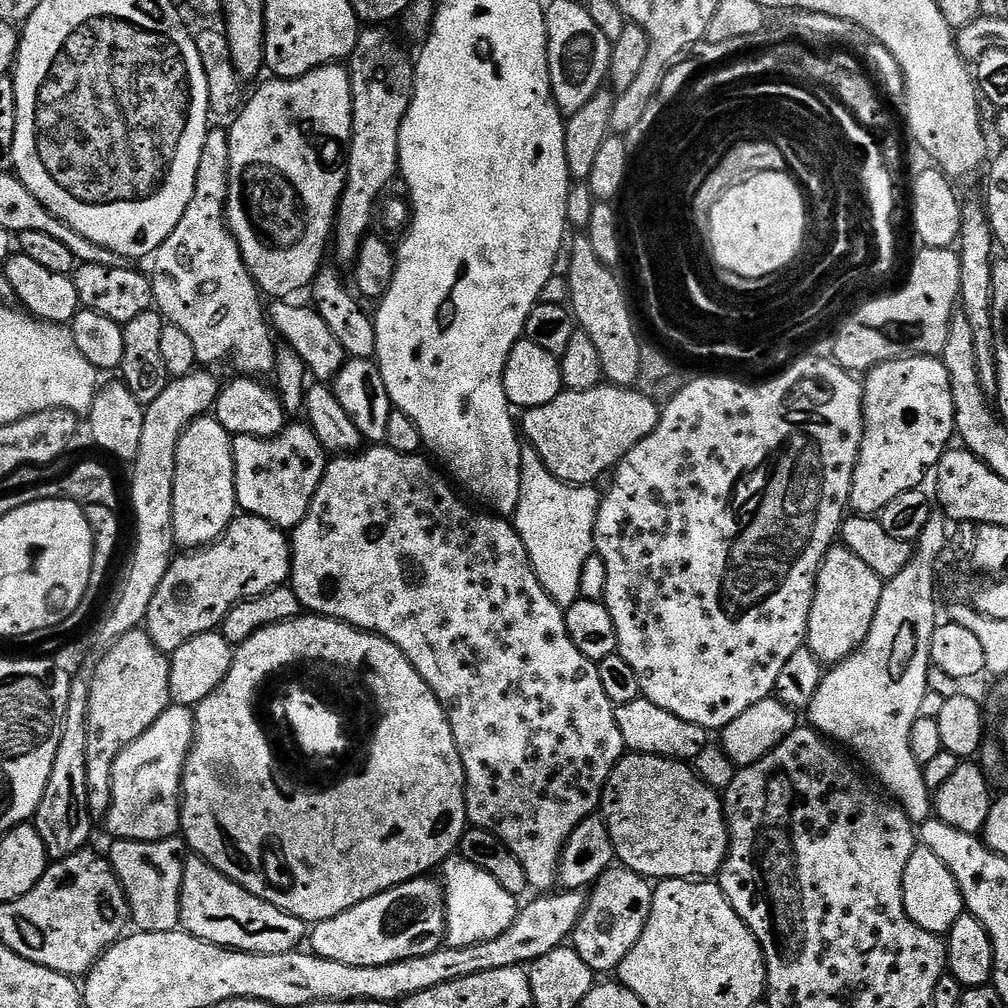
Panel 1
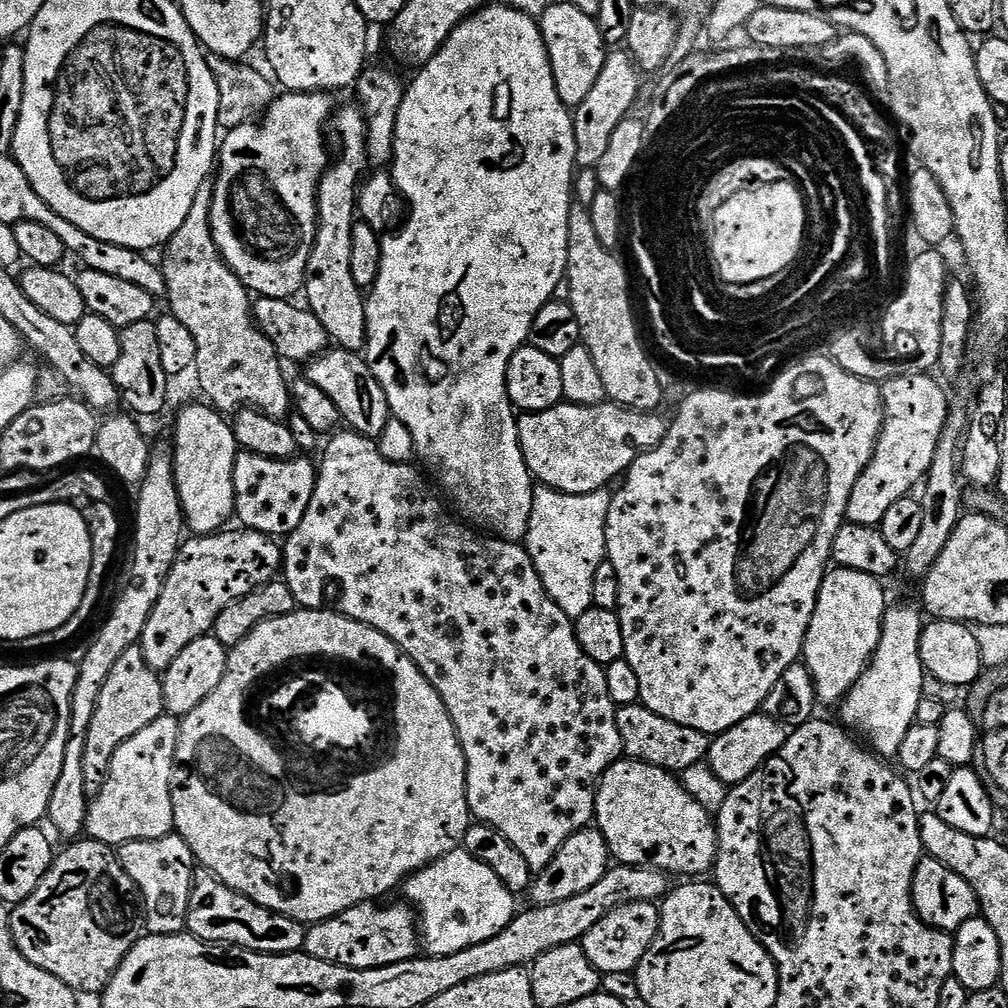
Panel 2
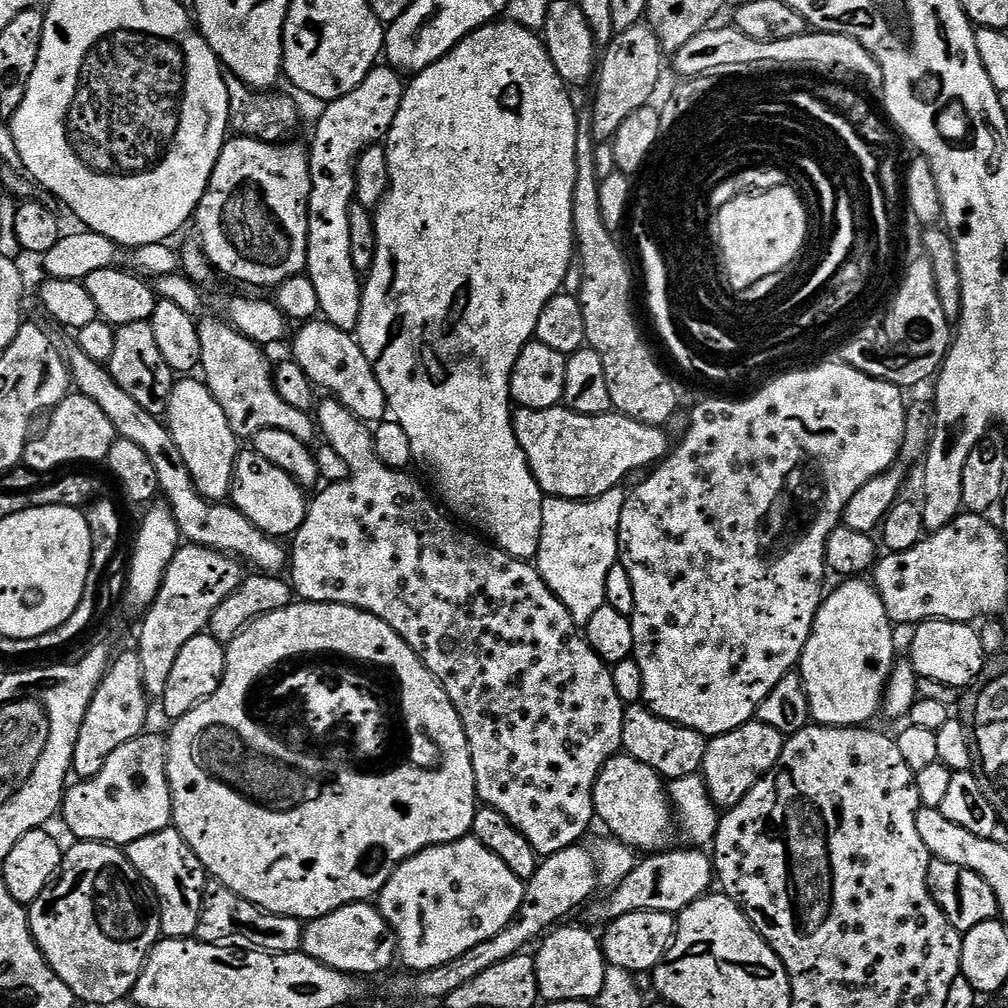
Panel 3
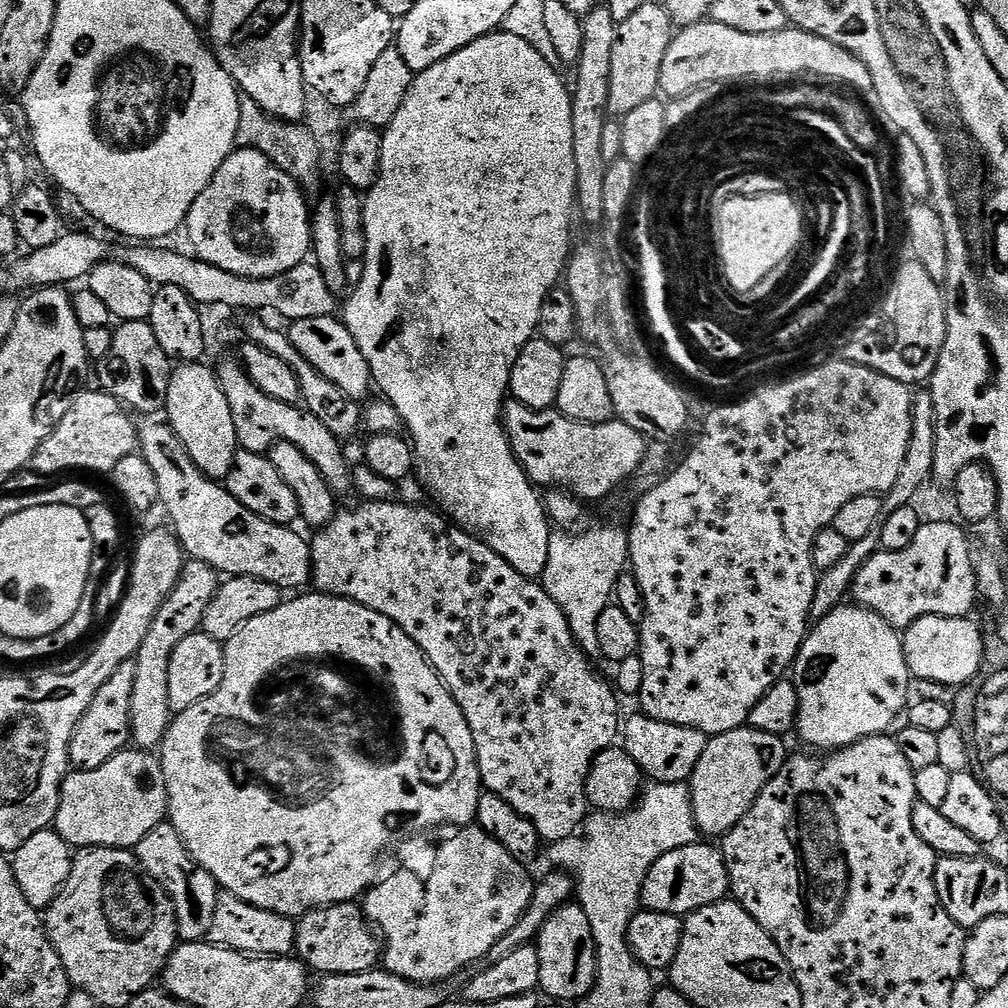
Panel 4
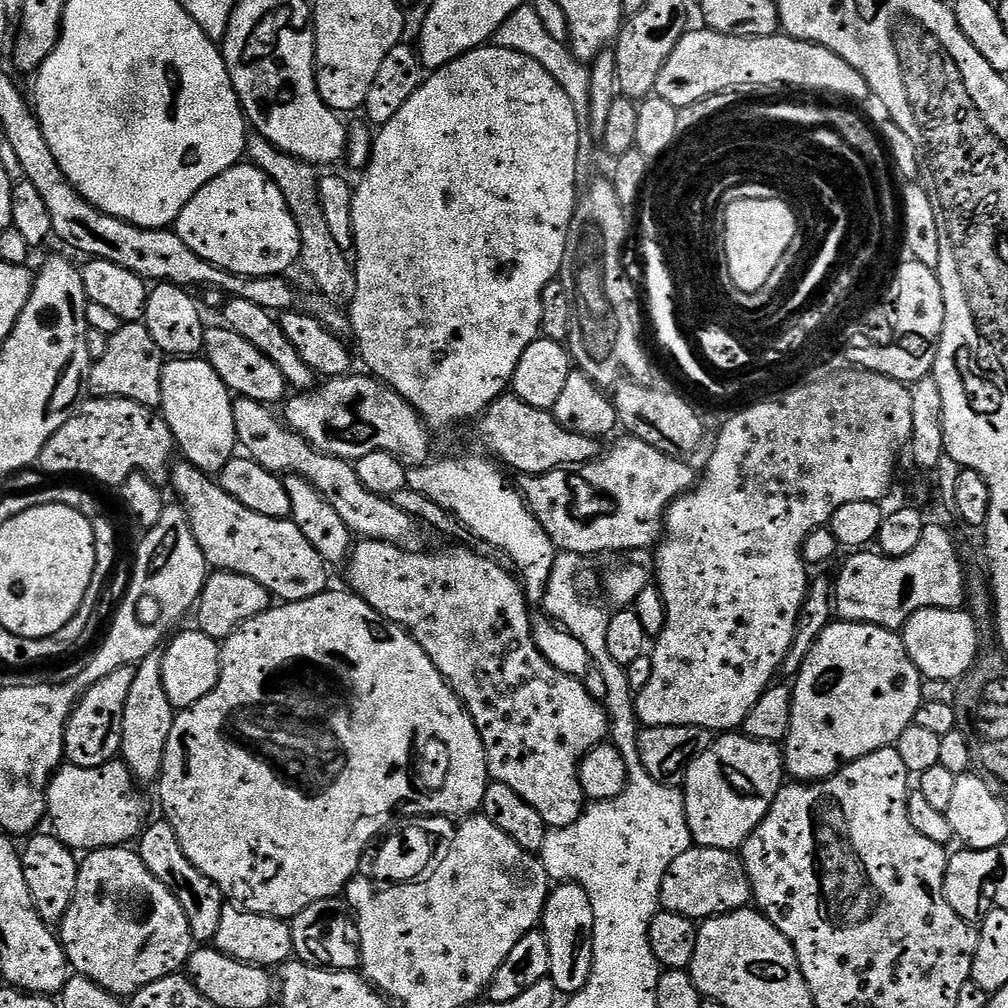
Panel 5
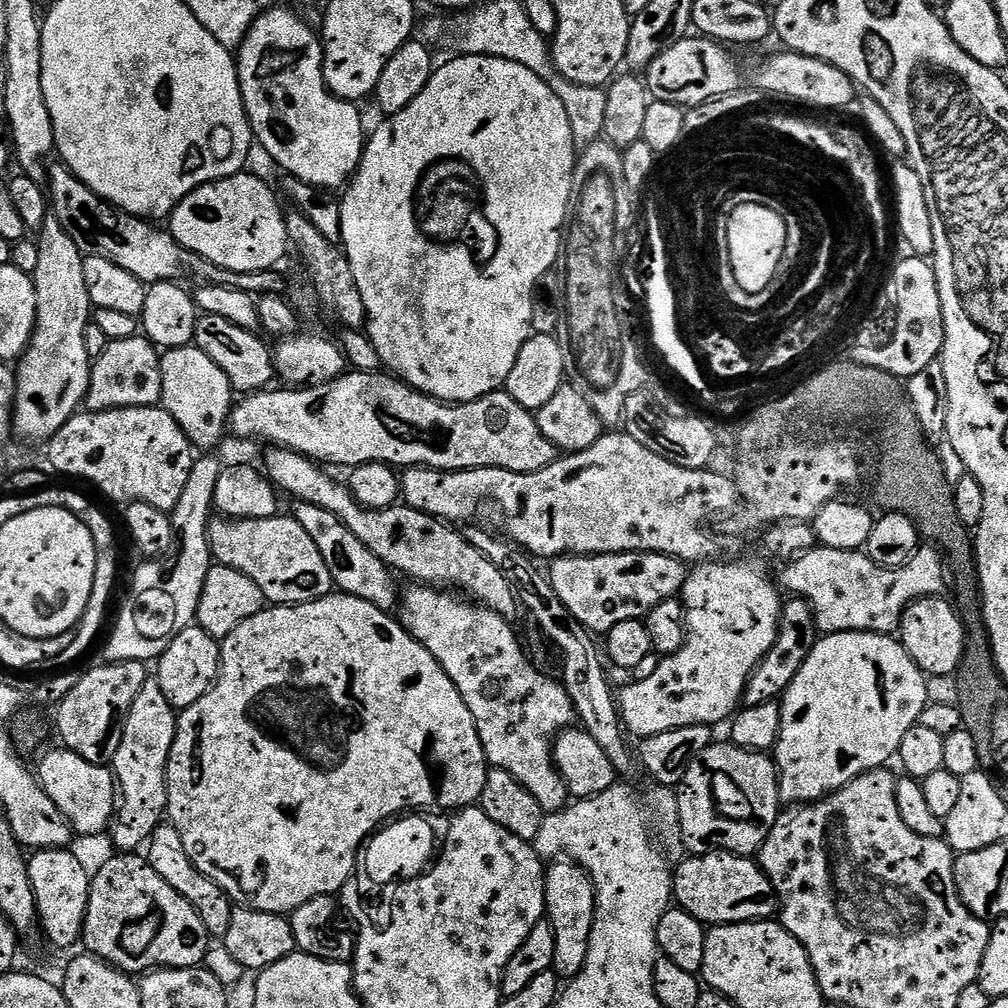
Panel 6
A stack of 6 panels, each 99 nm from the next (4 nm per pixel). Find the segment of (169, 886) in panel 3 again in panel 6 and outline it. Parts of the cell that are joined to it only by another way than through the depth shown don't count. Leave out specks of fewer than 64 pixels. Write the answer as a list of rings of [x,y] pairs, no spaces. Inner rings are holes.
[[[162,822],[156,827],[146,845],[146,859],[148,865],[166,883],[174,886],[174,890],[178,890],[178,894],[182,894],[182,898],[186,898],[186,902],[194,906],[198,918],[202,918],[202,926],[206,926],[209,937],[222,938],[226,930],[230,930],[230,918],[234,907],[232,901],[213,880],[199,872],[194,862],[190,862],[190,854],[186,854],[186,846],[182,846],[182,837],[178,835],[178,830],[174,830],[171,822]]]

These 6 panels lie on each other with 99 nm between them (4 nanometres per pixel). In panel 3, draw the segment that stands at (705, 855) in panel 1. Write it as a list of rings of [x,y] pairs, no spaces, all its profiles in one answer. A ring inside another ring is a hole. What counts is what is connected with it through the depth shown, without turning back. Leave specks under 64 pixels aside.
[[[617,754],[604,763],[594,786],[594,806],[599,823],[601,820],[612,831],[609,833],[622,843],[644,854],[655,854],[669,847],[668,835],[672,832],[672,824],[674,828],[674,809],[666,781],[657,772],[650,770],[650,766],[638,762],[634,757]]]

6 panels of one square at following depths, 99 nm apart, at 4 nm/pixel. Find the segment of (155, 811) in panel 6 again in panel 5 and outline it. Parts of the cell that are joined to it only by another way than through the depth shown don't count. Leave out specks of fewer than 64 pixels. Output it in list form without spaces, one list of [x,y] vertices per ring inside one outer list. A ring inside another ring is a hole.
[[[152,652],[145,660],[135,665],[135,670],[134,682],[130,685],[130,695],[126,698],[126,710],[122,714],[120,756],[137,781],[155,781],[162,770],[166,742],[170,738],[176,712],[170,698],[166,698],[166,686],[162,686],[161,653]]]

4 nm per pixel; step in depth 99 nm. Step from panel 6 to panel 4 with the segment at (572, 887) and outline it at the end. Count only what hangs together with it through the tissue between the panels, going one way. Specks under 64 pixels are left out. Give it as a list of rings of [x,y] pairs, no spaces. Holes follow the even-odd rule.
[[[569,902],[558,909],[541,926],[534,947],[540,971],[539,991],[545,997],[579,1002],[591,992],[596,984],[596,943],[590,930],[590,918],[586,918],[586,910],[579,903]]]

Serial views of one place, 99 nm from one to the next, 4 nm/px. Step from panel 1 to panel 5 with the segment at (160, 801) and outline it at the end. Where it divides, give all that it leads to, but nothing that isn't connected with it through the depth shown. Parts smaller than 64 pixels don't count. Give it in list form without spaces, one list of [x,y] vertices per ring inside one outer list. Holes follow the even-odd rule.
[[[113,762],[97,768],[83,768],[65,763],[57,768],[55,776],[48,783],[47,819],[52,820],[51,831],[60,841],[80,854],[94,852],[98,848],[118,848],[135,841],[145,827],[144,800],[140,797],[138,781],[127,764]]]

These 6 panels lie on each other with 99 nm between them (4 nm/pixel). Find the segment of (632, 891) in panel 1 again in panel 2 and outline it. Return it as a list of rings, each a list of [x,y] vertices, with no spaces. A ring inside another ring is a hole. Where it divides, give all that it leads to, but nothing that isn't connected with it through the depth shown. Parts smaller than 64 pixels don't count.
[[[631,900],[629,904],[618,906],[610,910],[584,935],[582,947],[586,958],[601,974],[609,972],[612,976],[620,976],[623,972],[635,973],[637,966],[642,962],[646,950],[654,942],[660,925],[660,910],[653,901],[638,902]]]

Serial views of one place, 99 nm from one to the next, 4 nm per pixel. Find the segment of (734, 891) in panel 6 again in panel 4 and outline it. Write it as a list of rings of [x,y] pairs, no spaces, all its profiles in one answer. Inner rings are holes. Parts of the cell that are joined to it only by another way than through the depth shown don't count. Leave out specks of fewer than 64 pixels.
[[[697,842],[670,850],[670,854],[662,854],[662,858],[658,858],[644,883],[642,904],[649,912],[687,918],[690,913],[725,899],[731,886],[723,851],[719,847],[711,848],[708,844]]]

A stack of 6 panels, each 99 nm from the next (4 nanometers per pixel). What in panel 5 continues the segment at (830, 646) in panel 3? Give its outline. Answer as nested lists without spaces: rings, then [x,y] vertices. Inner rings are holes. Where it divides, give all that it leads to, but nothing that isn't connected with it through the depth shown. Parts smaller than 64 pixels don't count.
[[[849,620],[833,622],[825,628],[824,633],[814,642],[806,662],[802,662],[800,672],[794,677],[794,687],[792,688],[792,713],[790,714],[790,730],[787,740],[783,741],[782,751],[784,754],[784,766],[787,775],[796,782],[815,782],[830,778],[839,768],[862,758],[866,754],[874,754],[883,748],[890,748],[895,745],[899,736],[913,724],[916,712],[922,703],[920,699],[921,674],[914,666],[914,662],[908,656],[908,651],[904,645],[904,637],[899,631],[874,626],[873,624],[859,624]]]

